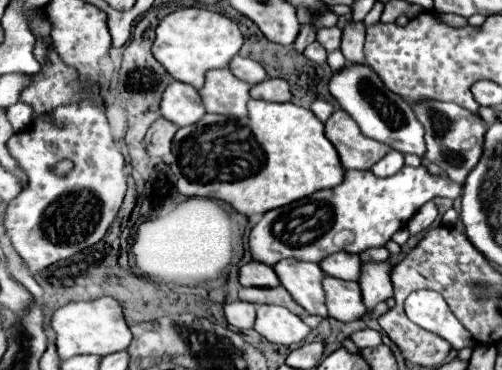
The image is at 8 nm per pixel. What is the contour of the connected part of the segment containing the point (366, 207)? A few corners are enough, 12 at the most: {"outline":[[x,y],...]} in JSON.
{"outline":[[424,164],[340,186],[270,210],[254,260],[322,262],[384,246],[462,184]]}

